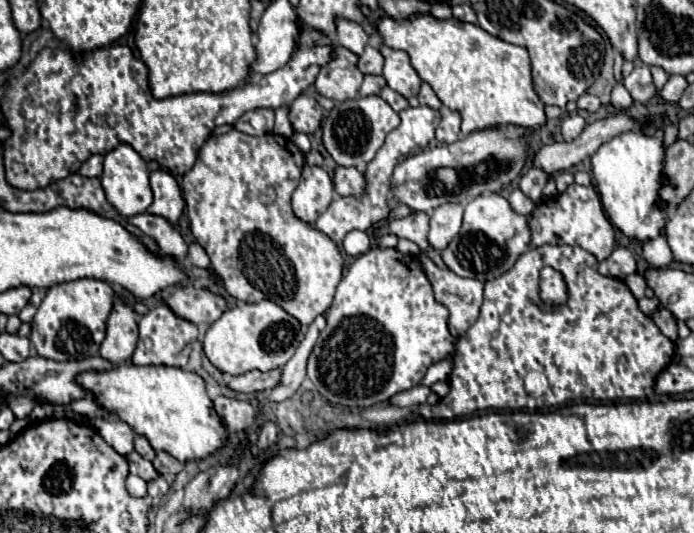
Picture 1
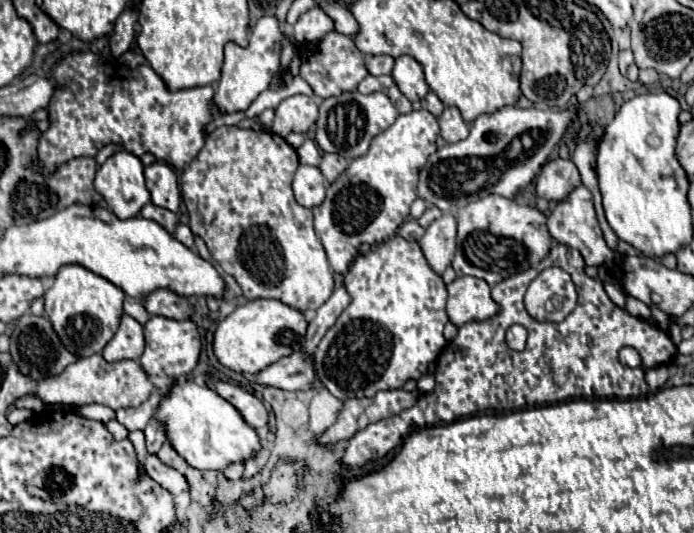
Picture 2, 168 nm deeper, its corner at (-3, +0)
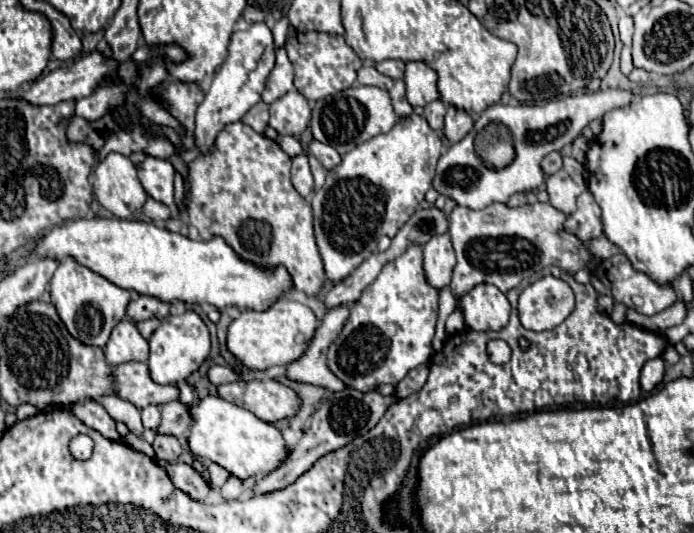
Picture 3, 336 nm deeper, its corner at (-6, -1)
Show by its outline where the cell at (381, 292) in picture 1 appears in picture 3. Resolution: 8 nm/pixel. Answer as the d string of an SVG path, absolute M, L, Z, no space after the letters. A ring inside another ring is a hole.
M412 244L406 248L402 256L392 262L386 262L380 270L378 278L368 284L360 296L360 300L352 306L350 318L346 320L344 328L328 348L328 368L334 376L338 376L348 388L358 392L372 392L380 384L398 384L410 370L416 366L430 362L434 348L432 338L436 334L436 320L438 320L438 300L440 290L434 288L426 280L424 264L422 264L422 246Z

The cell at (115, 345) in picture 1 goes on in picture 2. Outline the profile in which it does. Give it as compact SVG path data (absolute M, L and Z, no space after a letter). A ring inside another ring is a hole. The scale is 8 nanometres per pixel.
M123 315L115 337L103 349L103 357L105 357L105 361L139 359L143 349L145 349L143 327L133 317Z

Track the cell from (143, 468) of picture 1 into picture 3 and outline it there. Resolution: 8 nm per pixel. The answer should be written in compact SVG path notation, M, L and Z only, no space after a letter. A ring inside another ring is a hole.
M156 458L156 464L160 468L164 468L168 478L172 480L172 484L176 488L180 488L184 494L188 494L192 500L202 500L208 494L210 486L192 466L188 466L184 462L166 462L166 460L158 460L158 458Z

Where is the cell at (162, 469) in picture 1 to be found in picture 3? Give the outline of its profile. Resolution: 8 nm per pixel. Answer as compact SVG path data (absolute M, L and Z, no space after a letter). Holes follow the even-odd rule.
M156 434L156 440L154 440L154 452L158 458L164 458L168 462L176 462L182 454L182 446L180 442L174 438L174 436L160 436Z

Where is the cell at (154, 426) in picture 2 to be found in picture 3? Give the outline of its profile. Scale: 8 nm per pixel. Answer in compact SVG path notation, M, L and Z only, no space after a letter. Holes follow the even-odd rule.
M174 400L162 406L162 422L156 428L156 434L176 436L180 442L186 442L190 424L192 424L192 418L188 418L188 406Z

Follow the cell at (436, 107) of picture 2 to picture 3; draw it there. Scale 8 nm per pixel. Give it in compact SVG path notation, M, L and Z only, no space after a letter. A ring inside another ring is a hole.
M432 100L432 102L428 102L424 106L424 116L426 116L428 124L434 130L442 130L442 126L444 126L444 122L442 122L444 120L444 114L446 114L446 106L440 100Z

